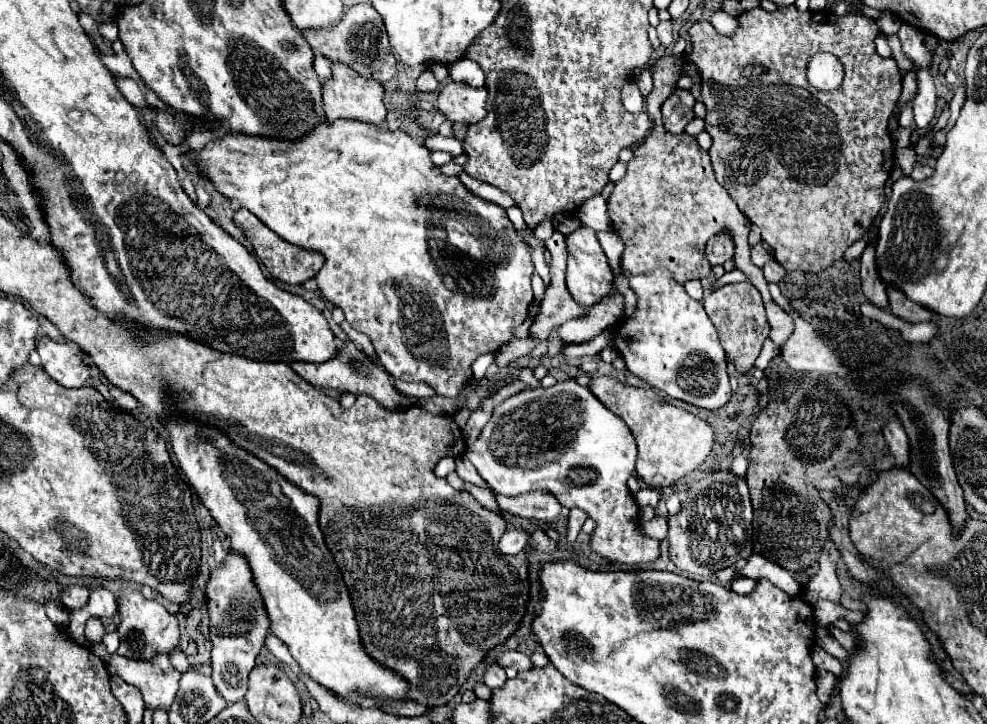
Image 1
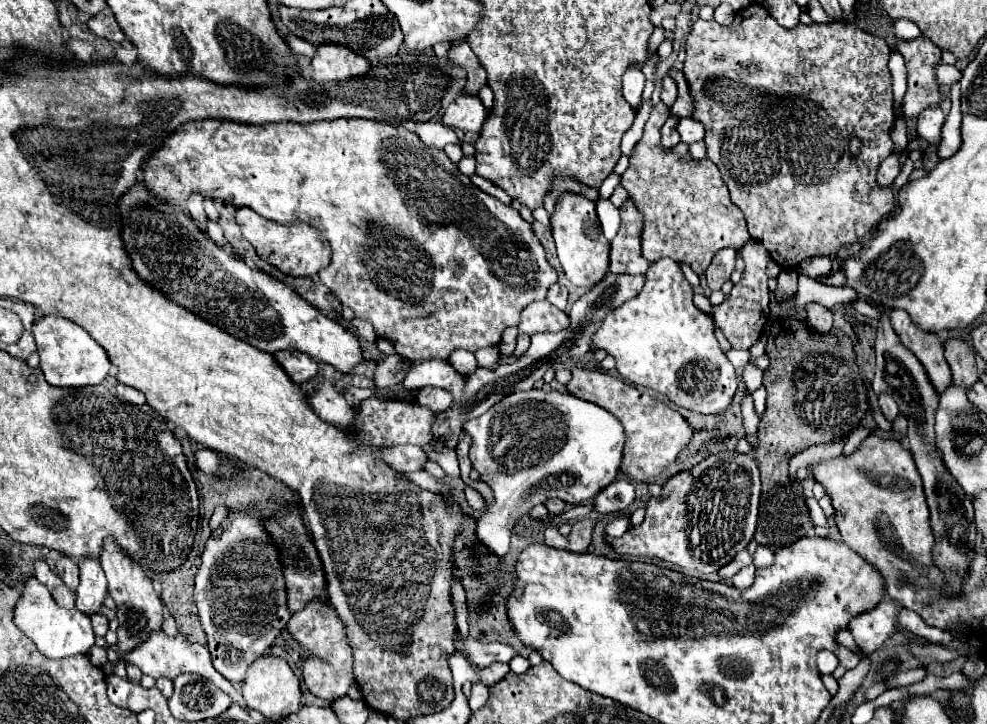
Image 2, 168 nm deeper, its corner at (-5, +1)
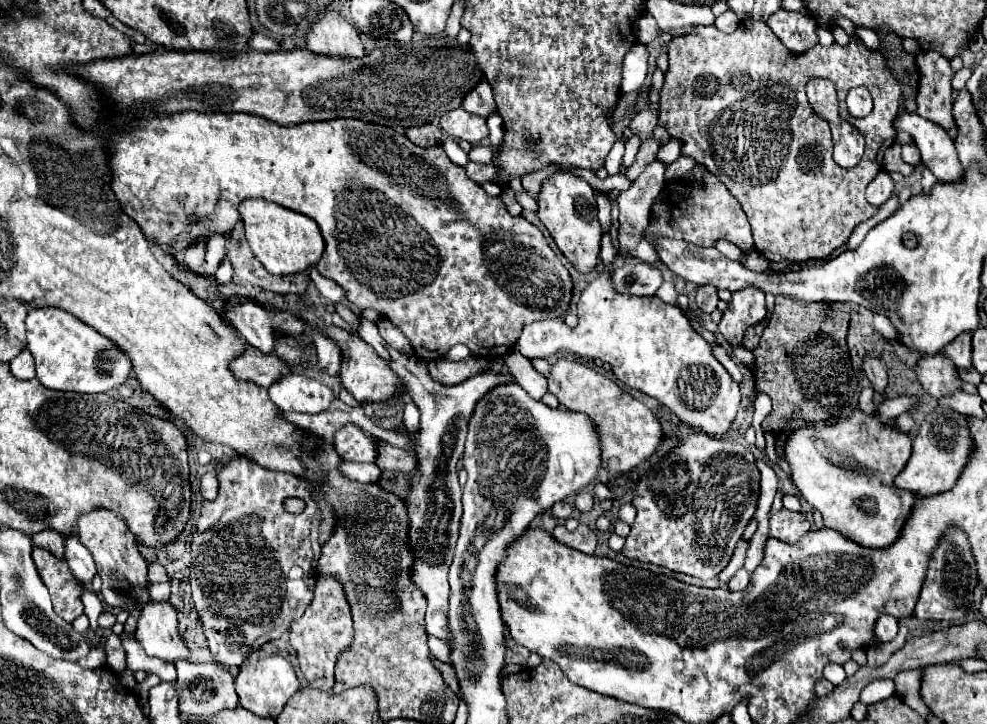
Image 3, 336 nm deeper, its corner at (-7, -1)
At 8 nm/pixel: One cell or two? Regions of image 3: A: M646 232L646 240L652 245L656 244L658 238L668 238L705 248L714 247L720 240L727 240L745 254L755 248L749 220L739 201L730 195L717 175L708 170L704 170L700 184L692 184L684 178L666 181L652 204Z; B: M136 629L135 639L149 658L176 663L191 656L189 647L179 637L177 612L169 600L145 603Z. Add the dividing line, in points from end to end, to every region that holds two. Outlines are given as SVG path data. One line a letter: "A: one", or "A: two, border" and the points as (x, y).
A: one
B: one

